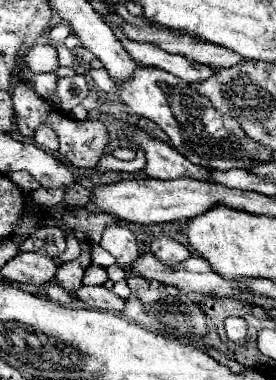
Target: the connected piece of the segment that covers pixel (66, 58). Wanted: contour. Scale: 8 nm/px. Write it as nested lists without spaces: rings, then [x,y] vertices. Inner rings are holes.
[[[58,44],[56,48],[58,48],[60,66],[68,66],[68,68],[72,68],[76,74],[82,74],[82,76],[86,76],[86,74],[88,74],[88,70],[86,70],[82,64],[78,64],[78,62],[76,62],[76,58],[72,56],[72,52],[70,52],[64,44]]]

